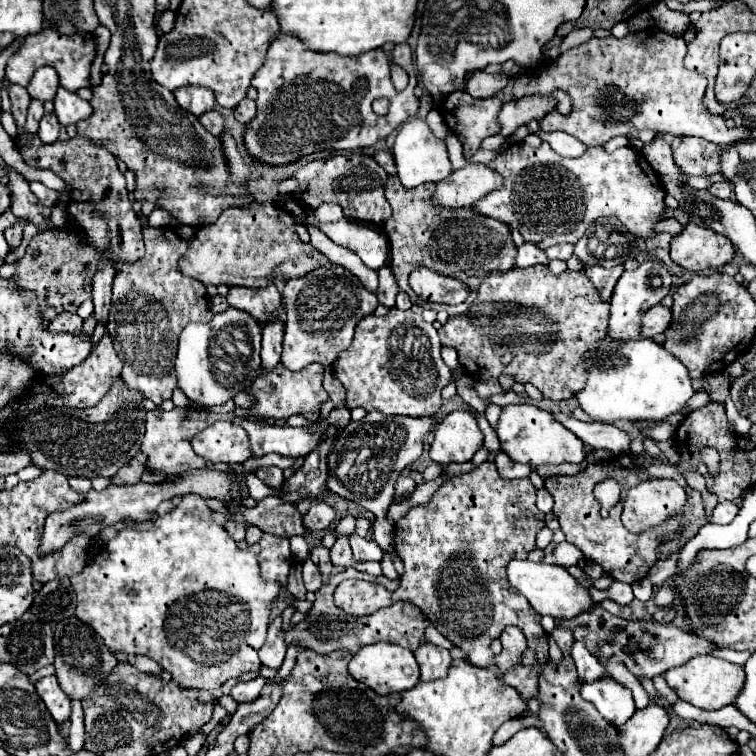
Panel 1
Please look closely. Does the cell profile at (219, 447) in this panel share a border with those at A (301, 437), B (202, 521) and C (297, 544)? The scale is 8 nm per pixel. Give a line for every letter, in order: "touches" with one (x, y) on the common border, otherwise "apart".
A: touches (245, 430)
B: apart
C: apart

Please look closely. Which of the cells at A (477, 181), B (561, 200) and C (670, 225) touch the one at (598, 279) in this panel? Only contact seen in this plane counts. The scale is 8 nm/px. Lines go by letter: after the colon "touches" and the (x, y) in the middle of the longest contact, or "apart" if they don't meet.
A: apart
B: apart
C: apart

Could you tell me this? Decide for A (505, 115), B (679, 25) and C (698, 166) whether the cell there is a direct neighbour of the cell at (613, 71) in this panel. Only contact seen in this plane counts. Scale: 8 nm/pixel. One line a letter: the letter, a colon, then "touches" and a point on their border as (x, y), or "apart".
A: touches (532, 95)
B: touches (667, 31)
C: touches (702, 139)

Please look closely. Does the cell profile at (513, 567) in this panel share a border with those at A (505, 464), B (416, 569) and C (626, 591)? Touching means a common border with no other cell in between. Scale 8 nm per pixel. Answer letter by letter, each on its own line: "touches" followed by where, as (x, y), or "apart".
A: apart
B: touches (516, 590)
C: touches (591, 596)

